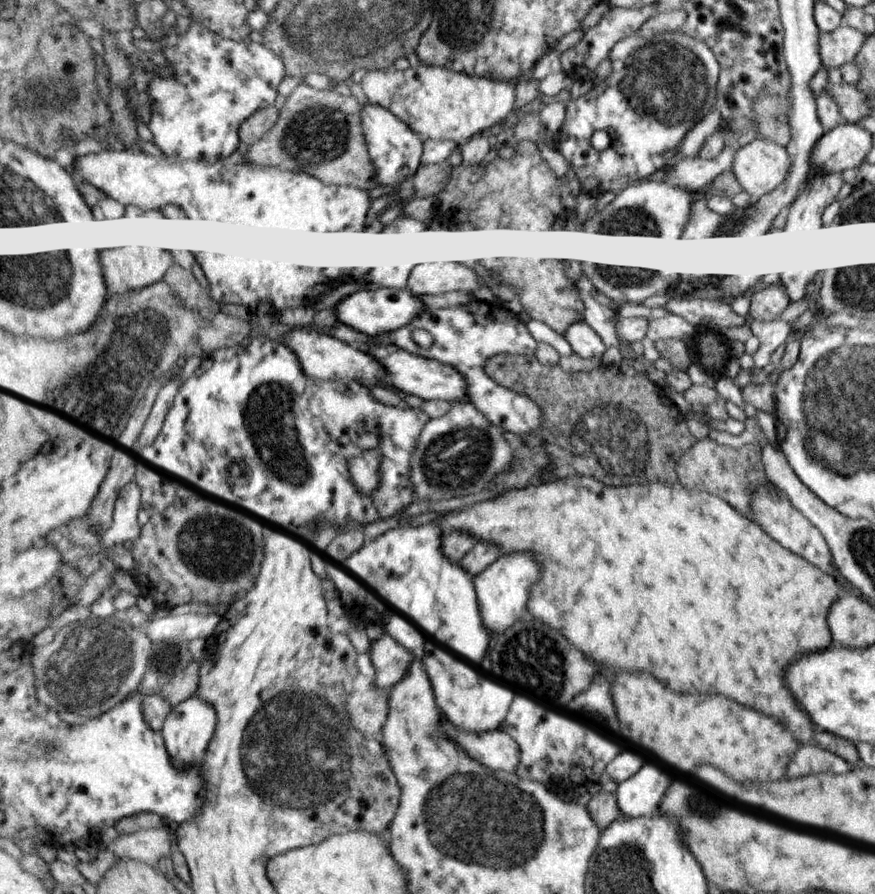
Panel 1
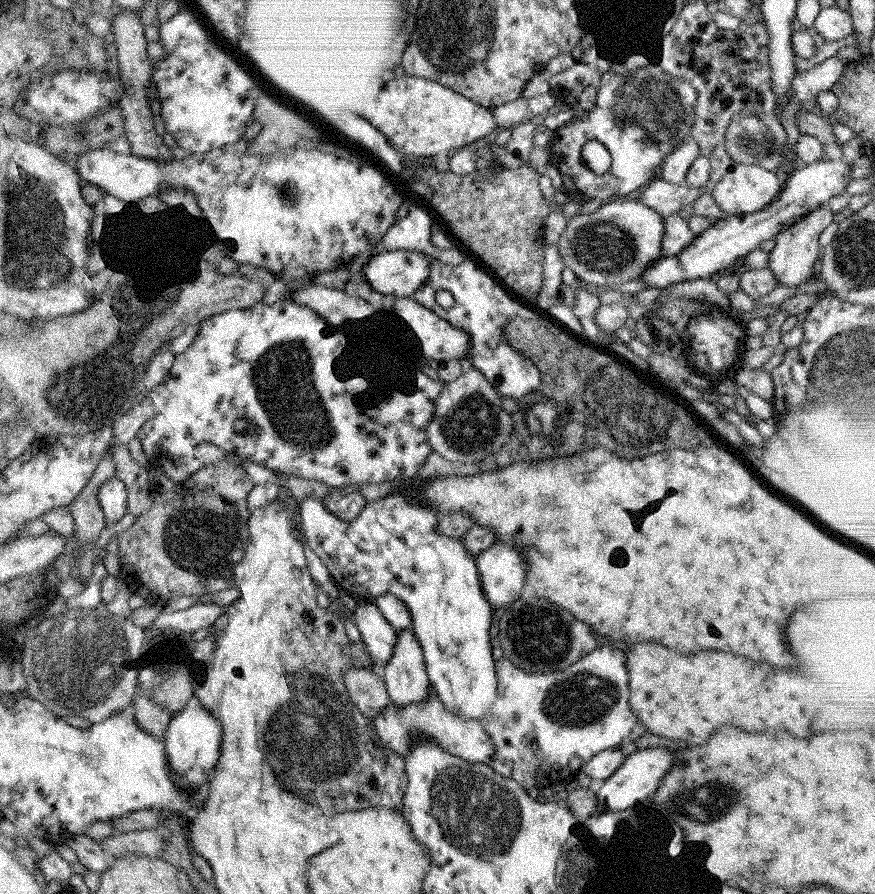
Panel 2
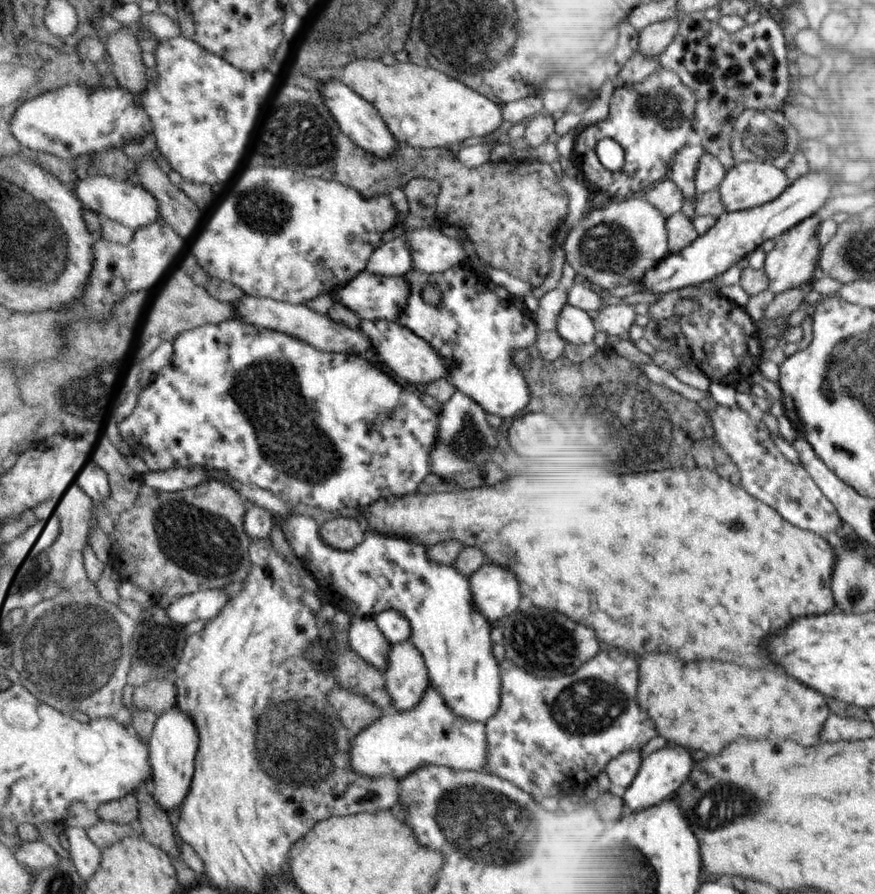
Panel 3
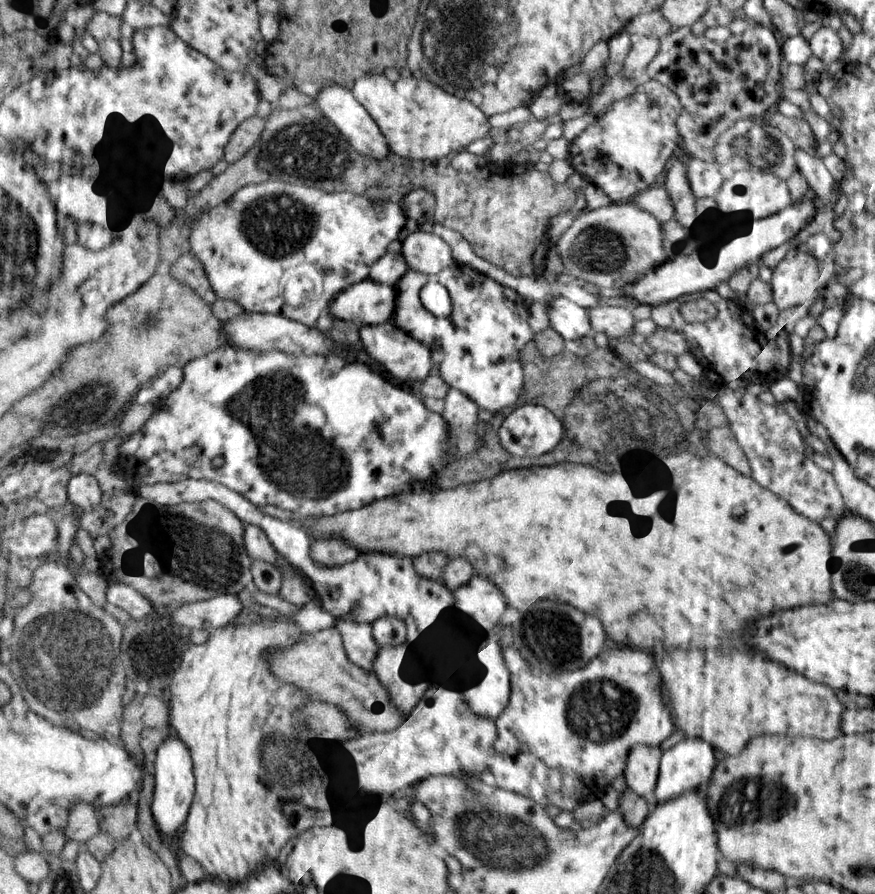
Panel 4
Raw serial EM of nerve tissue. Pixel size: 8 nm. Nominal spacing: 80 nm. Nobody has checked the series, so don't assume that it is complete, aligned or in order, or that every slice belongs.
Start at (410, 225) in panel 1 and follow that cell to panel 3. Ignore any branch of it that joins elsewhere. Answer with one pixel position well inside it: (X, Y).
(393, 260)

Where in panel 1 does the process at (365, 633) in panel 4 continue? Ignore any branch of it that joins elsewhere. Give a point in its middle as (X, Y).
(393, 662)

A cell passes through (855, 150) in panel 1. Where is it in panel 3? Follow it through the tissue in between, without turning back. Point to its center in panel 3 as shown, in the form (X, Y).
(735, 236)

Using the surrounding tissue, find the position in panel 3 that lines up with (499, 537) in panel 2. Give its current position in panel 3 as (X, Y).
(495, 549)

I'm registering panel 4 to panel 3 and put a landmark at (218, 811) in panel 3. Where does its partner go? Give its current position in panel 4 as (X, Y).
(212, 822)

